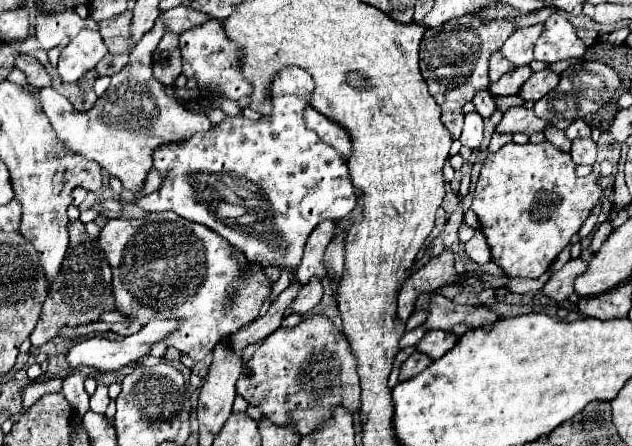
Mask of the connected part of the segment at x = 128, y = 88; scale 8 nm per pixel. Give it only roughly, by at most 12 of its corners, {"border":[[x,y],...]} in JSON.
{"border":[[166,25],[138,41],[86,113],[40,93],[58,139],[132,193],[152,153],[212,127],[152,75]]}

